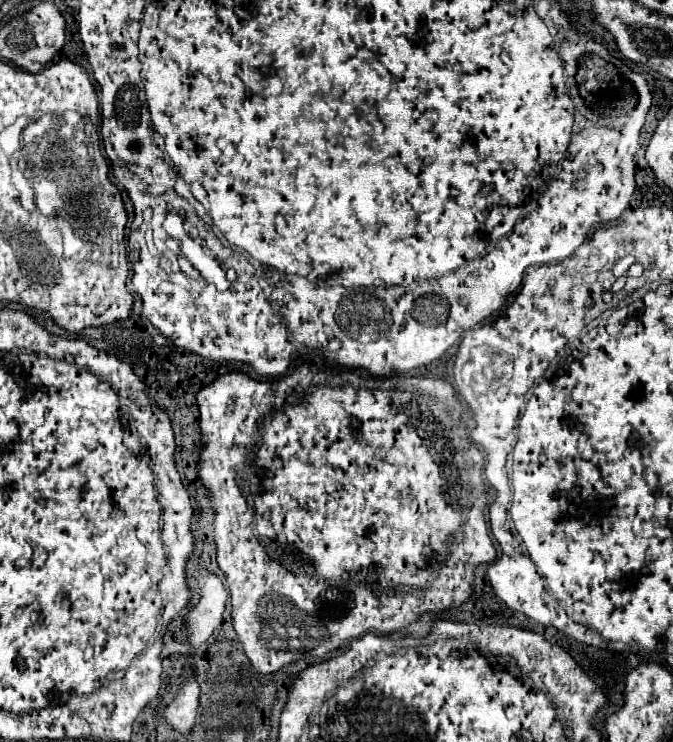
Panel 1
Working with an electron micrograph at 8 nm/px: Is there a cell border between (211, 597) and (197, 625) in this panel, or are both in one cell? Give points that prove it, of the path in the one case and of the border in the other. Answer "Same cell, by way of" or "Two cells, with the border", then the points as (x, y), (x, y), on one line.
Same cell, by way of (201, 611)

